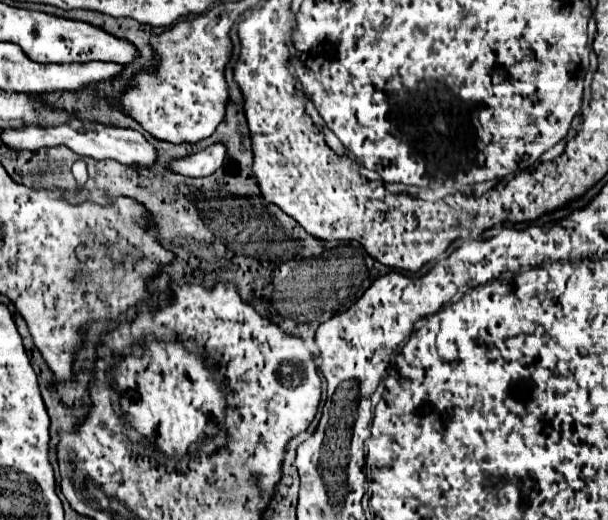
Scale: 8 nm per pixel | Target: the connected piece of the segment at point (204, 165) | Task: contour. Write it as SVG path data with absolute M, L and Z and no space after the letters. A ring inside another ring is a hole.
M213 143L209 147L205 147L199 153L193 153L185 159L173 159L169 163L171 171L187 175L187 177L205 177L215 173L221 165L223 159L227 155L227 145L225 143Z

